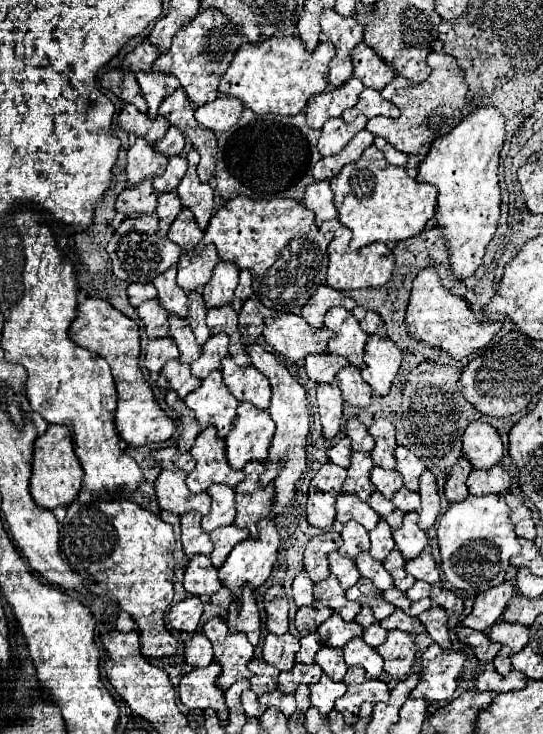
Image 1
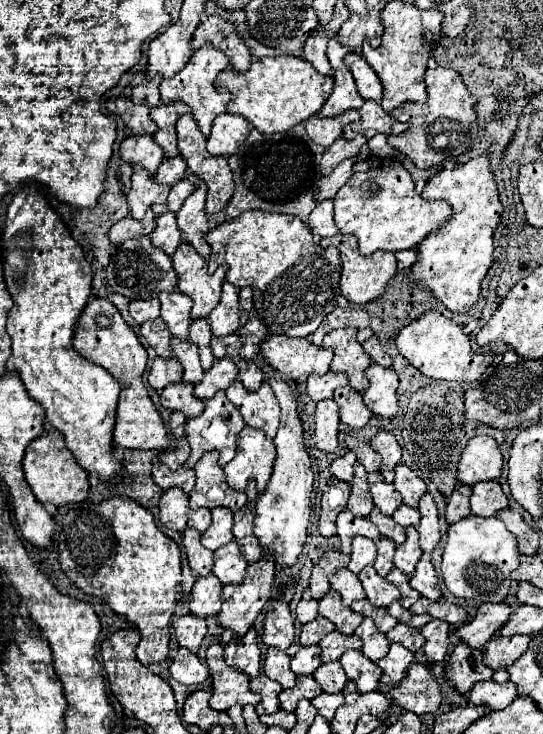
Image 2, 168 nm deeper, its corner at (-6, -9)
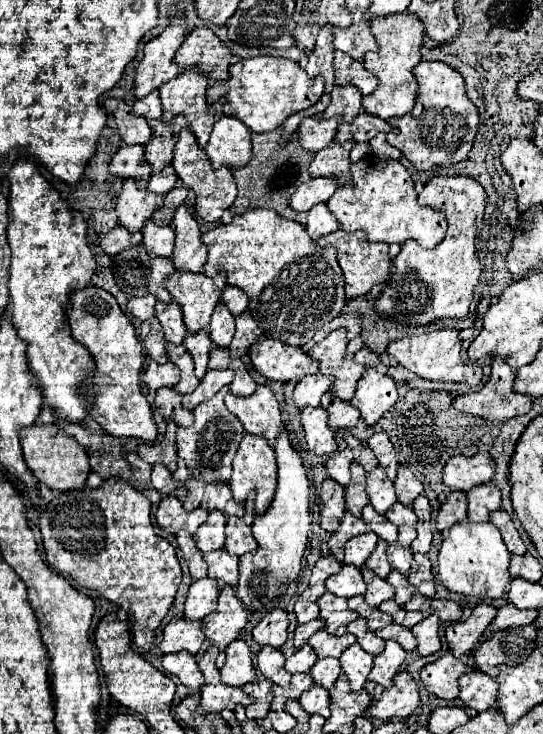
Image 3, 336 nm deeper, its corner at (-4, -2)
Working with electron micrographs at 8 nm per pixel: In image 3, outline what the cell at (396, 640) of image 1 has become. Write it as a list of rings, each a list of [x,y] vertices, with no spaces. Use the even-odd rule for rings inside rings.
[[[386,640],[386,650],[374,658],[374,666],[368,678],[380,686],[390,686],[394,674],[402,668],[404,658],[406,650],[398,642]]]

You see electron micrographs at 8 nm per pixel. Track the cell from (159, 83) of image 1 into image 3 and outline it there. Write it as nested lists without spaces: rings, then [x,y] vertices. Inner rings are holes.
[[[174,116],[174,120],[170,120],[168,124],[162,118],[150,120],[154,136],[150,144],[146,144],[146,162],[152,166],[154,172],[160,172],[164,166],[170,164],[176,138],[180,130],[186,126],[186,122],[186,116]]]

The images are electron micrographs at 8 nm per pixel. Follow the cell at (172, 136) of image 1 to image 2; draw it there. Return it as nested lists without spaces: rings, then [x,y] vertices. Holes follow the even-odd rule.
[[[172,157],[172,159],[164,159],[162,165],[158,167],[158,173],[156,173],[156,183],[164,183],[164,185],[174,185],[176,181],[180,181],[186,173],[186,167],[184,167],[184,159],[178,157]]]

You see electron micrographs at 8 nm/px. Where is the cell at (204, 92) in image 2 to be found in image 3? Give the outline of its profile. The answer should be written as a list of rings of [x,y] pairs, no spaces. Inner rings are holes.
[[[184,68],[176,78],[172,78],[170,82],[166,82],[162,88],[160,88],[160,98],[162,98],[162,108],[164,108],[164,114],[162,118],[168,122],[172,120],[176,114],[184,114],[188,118],[188,126],[190,130],[196,134],[196,140],[200,144],[200,148],[204,148],[204,144],[208,142],[210,138],[210,132],[212,132],[212,124],[222,116],[220,112],[220,106],[224,100],[218,100],[214,104],[208,104],[206,100],[206,90],[208,90],[208,76],[202,76],[198,72],[198,68]]]

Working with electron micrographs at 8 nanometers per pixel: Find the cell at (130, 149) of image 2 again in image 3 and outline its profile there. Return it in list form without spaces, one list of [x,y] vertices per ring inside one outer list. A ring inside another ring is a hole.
[[[122,146],[110,160],[110,172],[120,178],[134,178],[138,188],[146,188],[152,168],[144,160],[144,146]]]

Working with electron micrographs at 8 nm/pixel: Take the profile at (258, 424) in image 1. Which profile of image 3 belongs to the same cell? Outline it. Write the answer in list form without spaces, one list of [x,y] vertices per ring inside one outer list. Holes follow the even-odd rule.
[[[244,434],[234,462],[232,462],[232,478],[230,478],[230,488],[232,496],[236,502],[244,502],[250,492],[256,494],[256,514],[266,512],[266,508],[272,502],[274,490],[276,490],[276,458],[274,450],[270,448],[268,440],[264,436],[254,436],[254,434]]]

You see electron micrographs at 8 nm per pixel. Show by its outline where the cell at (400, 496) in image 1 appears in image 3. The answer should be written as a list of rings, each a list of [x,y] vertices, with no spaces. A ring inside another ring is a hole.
[[[396,502],[396,504],[390,506],[390,512],[386,512],[386,518],[388,518],[390,522],[394,522],[396,526],[402,526],[402,524],[414,526],[416,520],[418,520],[416,514],[414,514],[414,510],[412,510],[410,506],[400,504],[400,502]]]

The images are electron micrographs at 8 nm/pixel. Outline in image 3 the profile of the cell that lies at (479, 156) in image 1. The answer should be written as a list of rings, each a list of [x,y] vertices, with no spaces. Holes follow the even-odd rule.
[[[434,176],[418,194],[422,206],[442,208],[448,218],[448,232],[444,240],[428,250],[416,240],[402,244],[402,252],[394,258],[396,272],[390,274],[388,284],[374,304],[378,314],[394,316],[402,324],[428,324],[436,318],[466,318],[472,302],[472,292],[480,278],[480,230],[484,224],[484,210],[488,196],[482,186],[470,176]]]

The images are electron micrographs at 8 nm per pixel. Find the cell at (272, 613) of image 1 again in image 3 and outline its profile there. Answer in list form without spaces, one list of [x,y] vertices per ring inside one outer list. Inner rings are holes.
[[[274,608],[258,622],[258,626],[252,630],[252,636],[260,646],[280,648],[288,638],[288,614],[280,608]]]

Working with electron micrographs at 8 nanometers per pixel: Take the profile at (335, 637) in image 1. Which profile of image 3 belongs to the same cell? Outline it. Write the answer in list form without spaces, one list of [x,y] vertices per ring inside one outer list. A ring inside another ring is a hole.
[[[320,630],[318,634],[314,634],[308,644],[316,650],[318,658],[326,658],[326,656],[334,656],[334,658],[340,658],[340,654],[356,642],[356,636],[354,634],[344,634],[344,636],[334,636],[326,630]]]

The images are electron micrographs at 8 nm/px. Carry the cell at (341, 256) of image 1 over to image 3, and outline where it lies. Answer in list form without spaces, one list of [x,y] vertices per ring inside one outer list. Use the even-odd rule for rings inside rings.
[[[336,230],[332,234],[322,236],[318,242],[328,242],[330,246],[334,246],[338,250],[338,264],[344,272],[344,280],[346,280],[346,296],[348,298],[358,298],[368,294],[376,284],[384,282],[390,274],[390,254],[388,254],[388,246],[384,242],[366,242],[366,234],[362,230],[356,232],[344,232],[344,230]]]

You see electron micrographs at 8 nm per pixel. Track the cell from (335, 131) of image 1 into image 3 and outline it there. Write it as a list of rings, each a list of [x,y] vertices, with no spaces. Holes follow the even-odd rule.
[[[332,142],[328,148],[320,150],[314,160],[310,162],[310,174],[312,176],[336,176],[338,184],[346,184],[350,180],[350,150],[352,150],[354,142]]]

